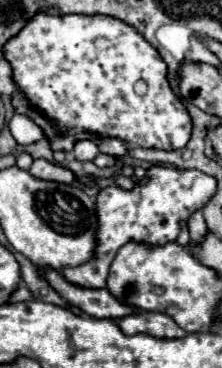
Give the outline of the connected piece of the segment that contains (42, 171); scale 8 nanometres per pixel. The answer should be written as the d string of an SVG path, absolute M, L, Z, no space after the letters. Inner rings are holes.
M44 158L34 160L30 172L32 172L36 178L54 180L54 182L62 182L62 184L72 184L72 182L76 180L76 176L74 176L70 170L66 170L66 168L58 166L58 164L52 164L52 162L44 160Z

